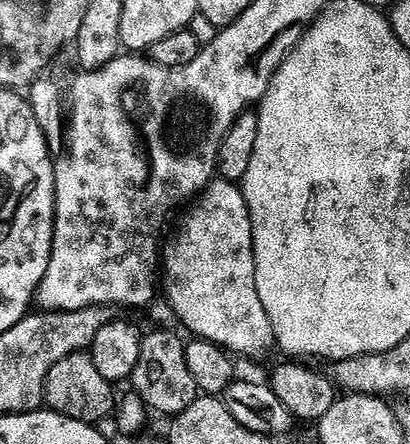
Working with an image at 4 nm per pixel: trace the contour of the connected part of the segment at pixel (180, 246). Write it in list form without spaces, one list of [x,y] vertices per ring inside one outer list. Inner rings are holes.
[[[216,177],[208,187],[202,188],[198,193],[200,195],[190,204],[191,212],[184,217],[183,224],[175,231],[175,236],[172,239],[170,236],[162,248],[162,290],[167,290],[167,299],[171,302],[176,317],[192,331],[192,336],[208,339],[210,343],[216,343],[235,357],[244,355],[247,359],[263,359],[275,347],[275,334],[265,313],[265,305],[261,305],[261,297],[257,297],[253,225],[243,188],[239,183]]]

